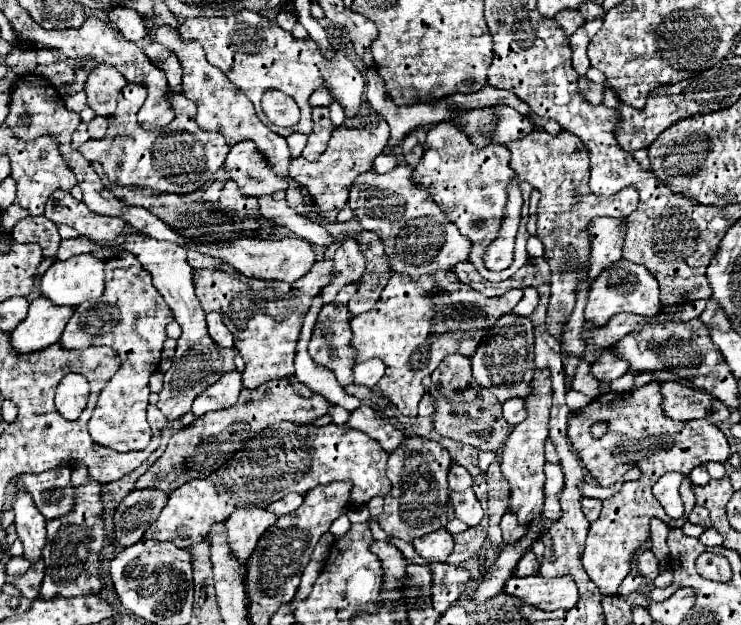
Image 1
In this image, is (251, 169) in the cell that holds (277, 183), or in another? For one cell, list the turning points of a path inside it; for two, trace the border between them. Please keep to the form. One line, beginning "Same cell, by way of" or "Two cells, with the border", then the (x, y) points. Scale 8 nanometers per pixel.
Same cell, by way of (264, 174)

